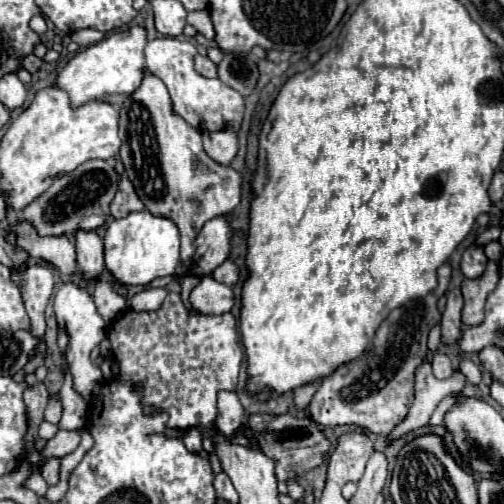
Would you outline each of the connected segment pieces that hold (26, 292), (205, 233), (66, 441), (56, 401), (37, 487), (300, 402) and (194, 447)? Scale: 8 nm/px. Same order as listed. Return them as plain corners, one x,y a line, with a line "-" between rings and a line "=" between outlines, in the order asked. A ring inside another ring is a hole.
29,265
11,273
13,285
21,291
31,329
37,337
45,335
45,307
53,293
53,273
47,265
=
213,217
207,221
197,235
197,267
193,269
195,275
211,275
215,267
219,267
231,251
231,237
233,227
227,217
=
59,429
53,439
47,441
47,447
41,451
45,457
65,457
67,453
73,453
79,445
79,433
77,431
63,431
=
51,393
49,395
49,401
47,401
47,407
45,407
45,419
49,423
59,423
61,421
61,413
63,413
63,405
61,405
61,399
57,393
=
33,473
33,475
23,483
23,487
27,487
27,489
35,491
39,497
43,497
43,495
45,495
45,481
43,481
43,477
41,477
41,475
37,475
37,473
=
311,381
311,383
301,385
301,387
293,393
293,395
295,395
295,403
297,403
297,407
305,409
305,407
309,405
309,401
313,399
313,395
315,395
317,387
319,387
319,381
=
193,427
193,429
185,431
183,441
185,441
185,447
187,447
191,453
199,453
199,451
201,451
201,429
199,429
199,427

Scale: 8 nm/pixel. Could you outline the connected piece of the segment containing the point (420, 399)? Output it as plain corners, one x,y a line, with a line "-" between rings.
423,359
423,363
415,371
415,401
413,401
407,417
403,419
403,423
399,423
391,431
389,437
395,439
417,427
427,425
435,407
439,405
439,401
451,391
461,391
465,383
467,383
467,379
461,371
453,373
449,379
443,379
443,381
435,379
435,375
431,371
431,363
427,359

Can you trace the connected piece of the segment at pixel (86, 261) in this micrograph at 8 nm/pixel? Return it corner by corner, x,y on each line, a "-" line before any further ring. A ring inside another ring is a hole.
77,229
75,233
75,247
77,247
77,261
81,265
83,277
81,285
89,285
95,277
99,277
105,269
103,263
103,239
95,231

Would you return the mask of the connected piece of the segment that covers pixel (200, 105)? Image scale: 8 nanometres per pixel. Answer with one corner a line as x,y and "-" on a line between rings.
161,37
153,39
145,47
145,59
147,59
147,71
155,77
159,77
173,103
173,113
183,117
189,125
193,125
197,131
223,131
231,129
239,133
243,115
245,115
245,97
241,97
235,89
229,89
219,79
207,79
195,71
195,55
197,49
191,41
181,37

